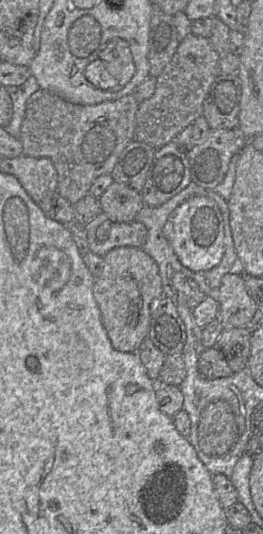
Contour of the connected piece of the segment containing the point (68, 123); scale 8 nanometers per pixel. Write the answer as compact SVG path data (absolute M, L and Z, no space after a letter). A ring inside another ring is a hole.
M39 88L27 100L20 132L23 154L51 159L58 175L57 191L74 205L90 193L93 182L99 176L112 173L120 154L134 140L138 106L139 102L133 95L96 105L80 105L73 104L54 93Z

